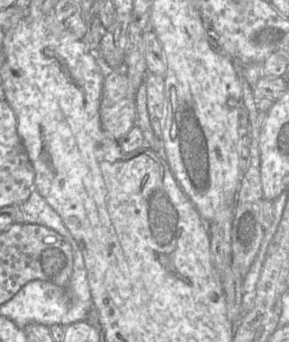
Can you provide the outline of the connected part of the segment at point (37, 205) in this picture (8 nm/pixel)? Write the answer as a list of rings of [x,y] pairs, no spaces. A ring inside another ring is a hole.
[[[35,190],[23,203],[23,217],[24,223],[42,225],[56,231],[69,242],[72,250],[78,250],[77,242],[65,227],[61,217]]]

